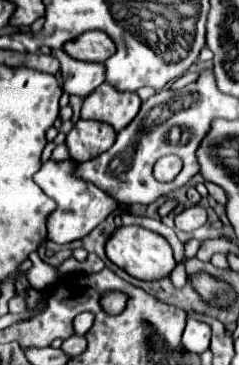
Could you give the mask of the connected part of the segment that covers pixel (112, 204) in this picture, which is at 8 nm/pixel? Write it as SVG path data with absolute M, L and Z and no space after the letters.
M49 159L33 177L35 183L43 189L43 193L57 203L57 209L47 219L47 237L55 243L71 243L75 239L81 239L89 231L93 231L101 221L105 221L107 215L111 215L113 211L117 209L129 211L129 205L117 203L117 199L105 195L101 187L93 187L93 183L85 183L83 179L77 179L77 175L73 175L73 167L77 167L73 159L65 159L65 161Z

